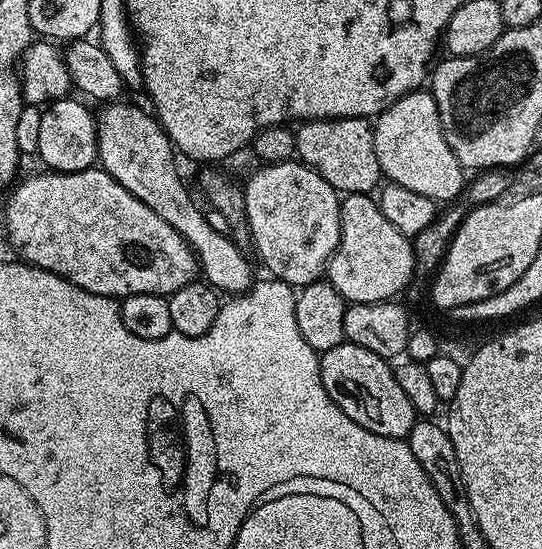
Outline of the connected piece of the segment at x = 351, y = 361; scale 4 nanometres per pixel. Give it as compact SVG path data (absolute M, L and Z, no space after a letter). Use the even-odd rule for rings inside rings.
M343 342L321 353L320 378L332 402L336 402L336 406L340 406L340 410L344 410L352 422L364 426L364 430L397 440L409 437L416 413L412 402L408 402L408 394L404 394L396 383L394 369L387 357L372 354L372 350L364 350L364 346Z

